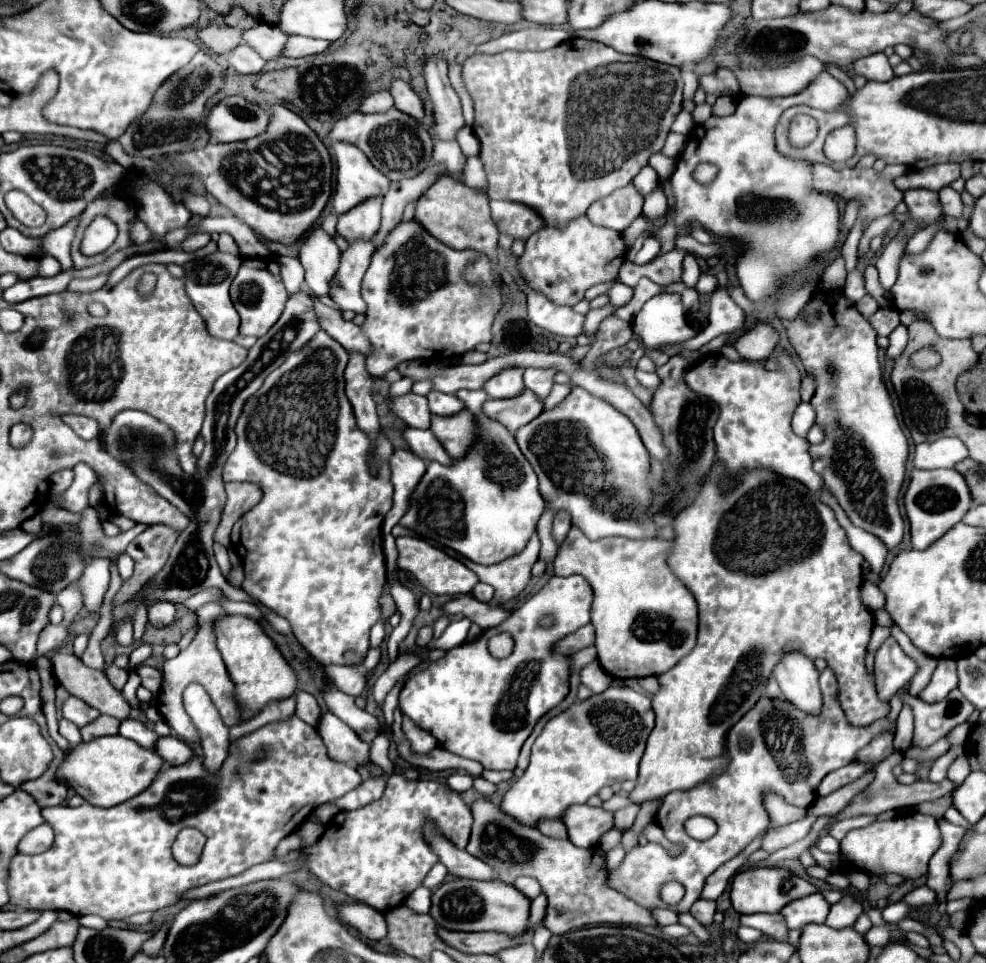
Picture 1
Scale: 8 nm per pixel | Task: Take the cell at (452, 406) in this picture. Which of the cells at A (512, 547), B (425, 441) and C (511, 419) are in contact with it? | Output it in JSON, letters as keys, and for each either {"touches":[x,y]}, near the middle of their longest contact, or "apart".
{"A":{"touches":[460,401]},"B":"apart","C":"apart"}

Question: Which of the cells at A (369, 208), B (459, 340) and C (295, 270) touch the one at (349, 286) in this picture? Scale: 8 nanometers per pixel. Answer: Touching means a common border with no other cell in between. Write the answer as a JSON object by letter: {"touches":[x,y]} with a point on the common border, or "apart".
{"A":{"touches":[360,237]},"B":{"touches":[361,281]},"C":"apart"}

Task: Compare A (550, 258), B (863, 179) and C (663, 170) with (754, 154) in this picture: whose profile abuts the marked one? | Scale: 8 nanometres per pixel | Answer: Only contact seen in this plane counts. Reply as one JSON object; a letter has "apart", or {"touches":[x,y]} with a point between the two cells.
{"A":{"touches":[623,241]},"B":{"touches":[818,190]},"C":{"touches":[672,170]}}

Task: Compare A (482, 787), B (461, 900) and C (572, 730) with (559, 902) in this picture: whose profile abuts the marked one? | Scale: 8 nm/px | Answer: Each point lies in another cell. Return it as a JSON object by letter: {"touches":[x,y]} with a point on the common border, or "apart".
{"A":{"touches":[484,797]},"B":{"touches":[503,880]},"C":{"touches":[514,819]}}

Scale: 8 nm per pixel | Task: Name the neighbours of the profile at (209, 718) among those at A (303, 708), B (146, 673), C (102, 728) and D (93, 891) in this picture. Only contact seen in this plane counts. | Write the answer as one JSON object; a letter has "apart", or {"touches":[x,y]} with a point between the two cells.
{"A":"apart","B":"apart","C":"apart","D":{"touches":[220,764]}}

